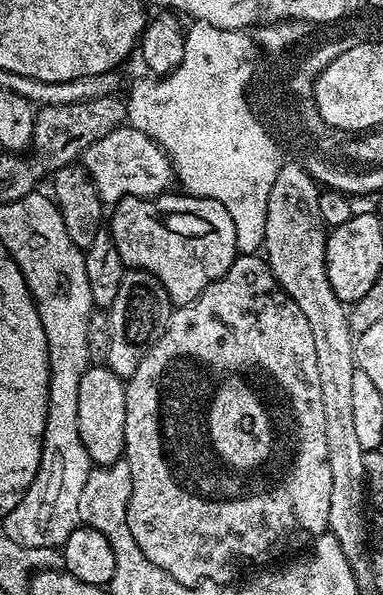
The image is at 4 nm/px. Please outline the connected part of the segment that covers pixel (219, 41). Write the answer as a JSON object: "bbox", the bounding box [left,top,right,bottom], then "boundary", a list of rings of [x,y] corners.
{"bbox":[126,22,280,255],"boundary":[[[200,22],[194,23],[192,25],[193,29],[188,29],[188,31],[185,32],[185,44],[184,44],[184,54],[183,54],[183,66],[179,68],[179,72],[173,76],[173,80],[171,80],[171,77],[168,75],[166,76],[158,76],[156,73],[144,73],[145,76],[141,76],[134,80],[131,90],[129,92],[129,96],[127,95],[127,109],[126,109],[126,121],[128,122],[128,125],[130,127],[133,127],[137,130],[139,130],[140,133],[147,134],[148,137],[151,137],[153,140],[156,141],[158,145],[166,153],[170,155],[170,160],[173,164],[173,170],[174,175],[176,178],[176,181],[178,182],[178,185],[180,184],[184,187],[182,188],[186,193],[193,194],[196,192],[206,192],[206,195],[212,197],[213,200],[219,201],[223,203],[225,206],[227,206],[227,212],[231,216],[231,220],[235,225],[235,232],[236,232],[236,244],[237,249],[242,255],[254,255],[257,251],[260,251],[262,249],[262,246],[264,245],[265,240],[265,232],[266,232],[266,218],[267,218],[267,203],[268,199],[271,194],[271,187],[275,184],[275,177],[277,173],[279,172],[280,168],[277,167],[277,152],[275,152],[275,148],[273,148],[273,144],[271,144],[271,140],[263,134],[263,130],[257,126],[257,122],[251,118],[251,114],[249,114],[249,110],[247,110],[247,106],[245,106],[245,102],[243,102],[243,86],[245,86],[245,80],[249,78],[249,72],[251,72],[251,58],[253,58],[253,48],[251,48],[251,41],[253,41],[254,37],[250,35],[248,31],[245,30],[238,30],[235,28],[220,28],[219,26],[215,26],[214,24],[203,24]]]}

